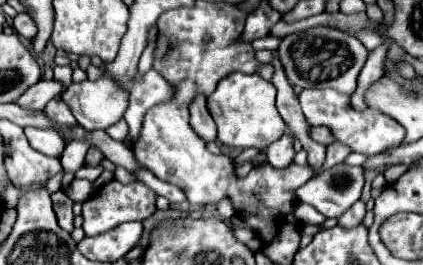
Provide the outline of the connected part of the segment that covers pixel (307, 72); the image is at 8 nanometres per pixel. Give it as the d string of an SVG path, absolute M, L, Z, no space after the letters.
M312 27L302 33L286 35L280 43L278 57L286 71L290 85L300 89L306 87L334 87L342 93L352 95L356 91L356 79L366 63L368 51L366 47L352 35L342 35L332 27Z

